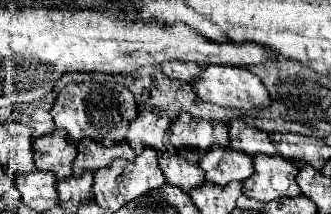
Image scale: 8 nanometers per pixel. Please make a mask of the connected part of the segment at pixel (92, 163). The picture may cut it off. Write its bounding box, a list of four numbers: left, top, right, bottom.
[73,138,135,174]

